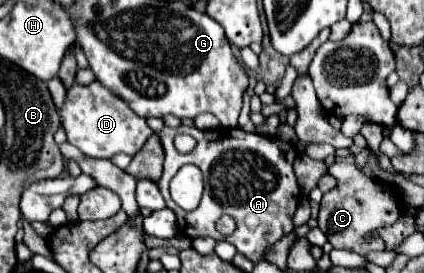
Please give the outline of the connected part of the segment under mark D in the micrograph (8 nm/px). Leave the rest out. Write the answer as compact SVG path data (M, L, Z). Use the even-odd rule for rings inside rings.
M92 81L90 85L74 83L66 93L66 101L60 109L60 115L62 127L68 135L68 143L72 143L90 157L100 159L110 159L118 153L134 157L144 147L148 137L154 133L148 127L146 119L138 117L120 97L110 93L100 81Z

